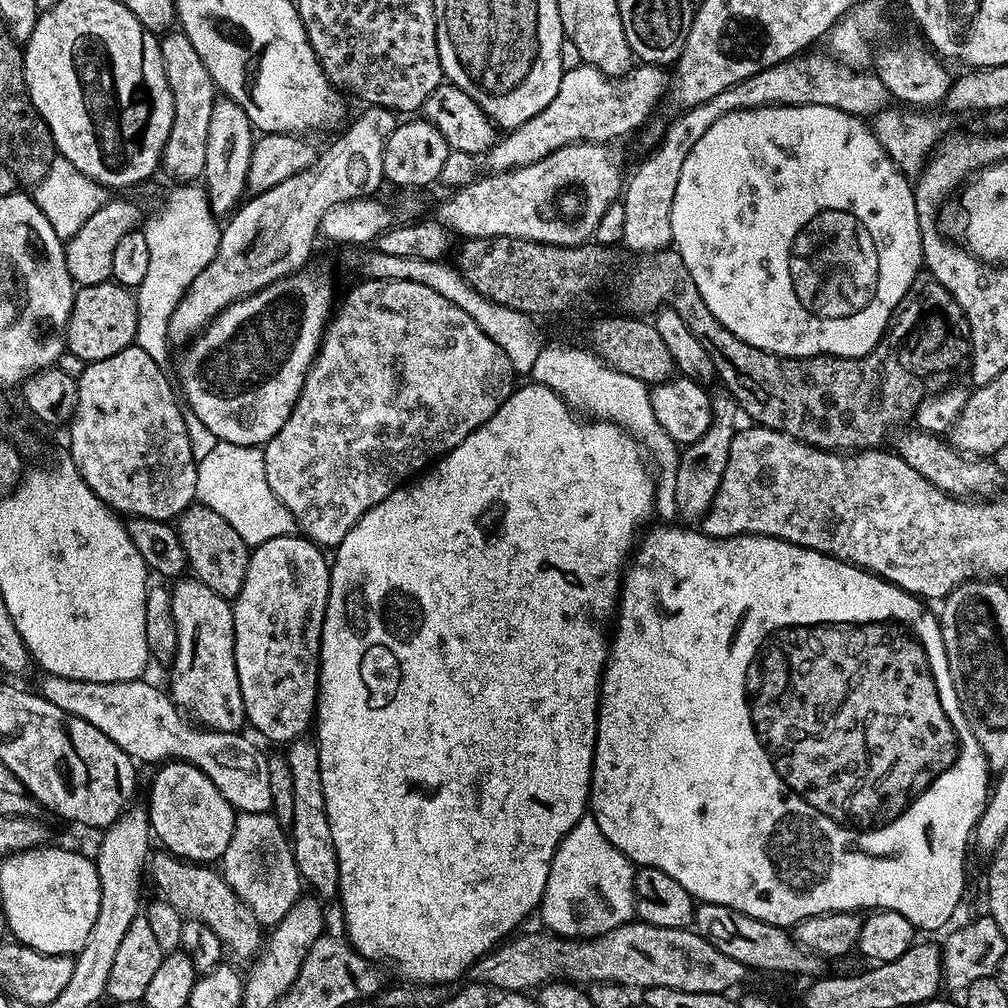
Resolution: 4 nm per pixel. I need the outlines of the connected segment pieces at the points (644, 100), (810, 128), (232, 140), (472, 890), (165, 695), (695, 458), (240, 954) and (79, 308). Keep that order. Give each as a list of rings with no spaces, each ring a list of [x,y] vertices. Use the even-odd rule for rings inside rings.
[[[581,62],[577,68],[564,73],[562,82],[558,86],[558,94],[554,94],[554,99],[546,110],[534,114],[522,126],[511,129],[507,134],[501,135],[496,143],[488,149],[486,159],[488,159],[489,169],[492,172],[509,172],[512,168],[530,166],[546,154],[554,154],[567,144],[606,144],[619,141],[619,136],[628,136],[635,128],[640,128],[652,116],[652,111],[660,104],[660,99],[665,99],[666,89],[670,84],[670,76],[663,67],[655,64],[641,63],[633,66],[622,76],[607,76],[602,74],[602,70],[593,68],[591,64]]]
[[[771,104],[769,108],[738,110],[718,118],[718,122],[714,122],[698,142],[694,142],[694,150],[690,150],[686,162],[682,162],[678,190],[674,190],[670,226],[674,250],[682,262],[686,262],[686,270],[690,270],[694,286],[698,286],[698,294],[702,294],[702,302],[710,306],[710,314],[714,314],[730,334],[742,338],[742,342],[750,342],[750,346],[758,346],[758,350],[779,356],[858,358],[870,354],[884,337],[892,315],[924,263],[913,181],[901,172],[890,154],[886,154],[882,142],[878,142],[871,127],[861,117],[851,116],[834,106]]]
[[[220,94],[210,110],[210,130],[204,147],[203,187],[208,193],[212,213],[217,218],[227,218],[240,207],[246,196],[250,154],[254,143],[254,129],[246,110],[229,96]]]
[[[527,383],[513,390],[506,398],[506,402],[498,406],[496,413],[486,422],[482,422],[478,430],[466,434],[466,438],[462,438],[462,442],[458,442],[454,450],[441,456],[423,474],[401,484],[386,498],[382,498],[378,506],[371,508],[350,529],[346,538],[342,538],[342,542],[334,550],[334,559],[330,564],[332,581],[320,639],[320,687],[316,698],[314,739],[318,746],[318,758],[322,770],[322,794],[326,798],[326,818],[330,818],[330,834],[334,838],[334,850],[338,854],[340,875],[338,905],[340,904],[341,910],[344,911],[345,930],[343,931],[346,933],[348,943],[358,950],[358,954],[380,966],[389,964],[401,976],[399,978],[401,981],[413,984],[449,985],[452,980],[459,981],[472,964],[482,959],[487,952],[491,952],[505,938],[511,937],[519,929],[516,927],[531,912],[533,915],[539,909],[540,900],[546,890],[546,878],[550,878],[550,862],[564,835],[586,815],[586,809],[590,804],[592,759],[596,749],[596,710],[600,702],[600,677],[603,676],[604,664],[608,661],[610,625],[618,608],[622,573],[633,555],[638,533],[649,523],[647,520],[651,518],[652,507],[656,504],[656,484],[652,481],[647,466],[644,465],[646,456],[636,437],[625,432],[617,424],[609,424],[606,420],[581,418],[574,414],[573,409],[568,407],[559,394],[547,388],[545,384]]]
[[[47,674],[41,677],[40,688],[38,687],[39,695],[54,702],[58,710],[82,718],[90,722],[90,726],[102,730],[102,734],[106,734],[106,738],[110,738],[126,755],[131,756],[133,761],[145,760],[148,764],[154,763],[155,760],[184,761],[194,765],[202,774],[206,774],[237,813],[266,812],[271,809],[268,756],[250,737],[244,736],[243,731],[214,732],[200,726],[193,726],[187,719],[182,718],[180,709],[176,707],[171,695],[165,689],[163,692],[162,689],[147,684],[147,679],[144,678],[122,682],[86,682],[78,678],[62,678]]]
[[[720,386],[717,391],[711,393],[711,424],[706,430],[706,434],[702,434],[702,438],[698,438],[693,444],[687,445],[686,450],[680,456],[680,461],[676,464],[676,508],[680,511],[681,521],[684,522],[700,522],[703,521],[704,515],[710,510],[710,506],[714,502],[714,498],[718,494],[718,490],[724,482],[726,474],[726,458],[730,458],[730,444],[738,431],[738,423],[736,418],[740,416],[739,404],[734,394],[731,394],[728,388]]]
[[[167,850],[159,851],[153,851],[150,856],[150,880],[152,876],[157,890],[160,891],[157,893],[162,899],[170,902],[170,906],[174,906],[174,910],[178,910],[181,916],[210,926],[210,930],[220,939],[221,945],[227,951],[229,948],[238,959],[244,960],[243,962],[251,961],[262,947],[262,926],[254,918],[250,909],[234,894],[234,890],[224,880],[223,875],[215,867],[205,866],[203,863],[189,863],[187,860],[180,859],[179,856],[172,855]]]
[[[112,280],[101,284],[85,284],[77,287],[72,303],[72,316],[68,320],[67,351],[86,362],[110,358],[118,350],[133,347],[138,330],[138,310],[135,295]]]

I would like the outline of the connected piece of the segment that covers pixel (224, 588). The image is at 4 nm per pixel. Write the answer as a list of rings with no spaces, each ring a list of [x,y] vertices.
[[[194,502],[178,517],[175,529],[180,535],[182,550],[186,550],[191,575],[210,586],[210,590],[214,590],[214,594],[222,599],[235,601],[242,590],[242,582],[246,582],[246,566],[250,555],[250,546],[242,534],[238,534],[238,530],[234,530],[226,518],[214,514],[214,510],[199,502]]]

